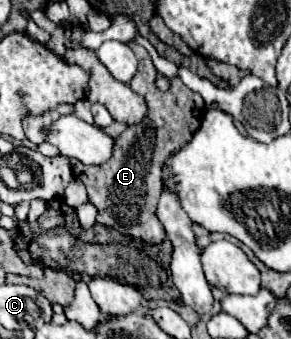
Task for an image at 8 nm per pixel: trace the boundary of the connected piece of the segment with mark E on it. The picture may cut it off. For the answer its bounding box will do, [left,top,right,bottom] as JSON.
[70,43,204,243]

